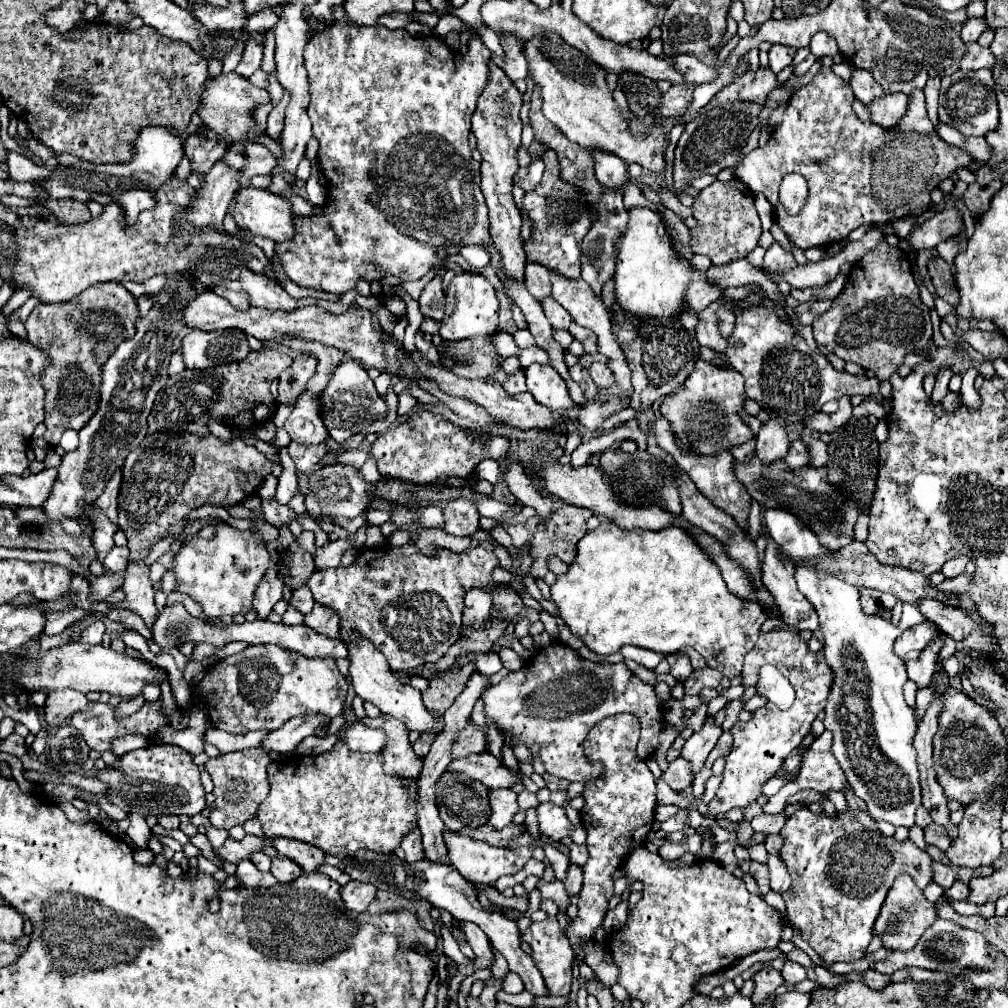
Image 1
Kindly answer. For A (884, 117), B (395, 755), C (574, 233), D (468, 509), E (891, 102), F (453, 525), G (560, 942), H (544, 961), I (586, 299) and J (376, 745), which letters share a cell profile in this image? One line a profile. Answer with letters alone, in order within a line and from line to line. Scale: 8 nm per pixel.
A E
B
C
D F
G H
I
J

